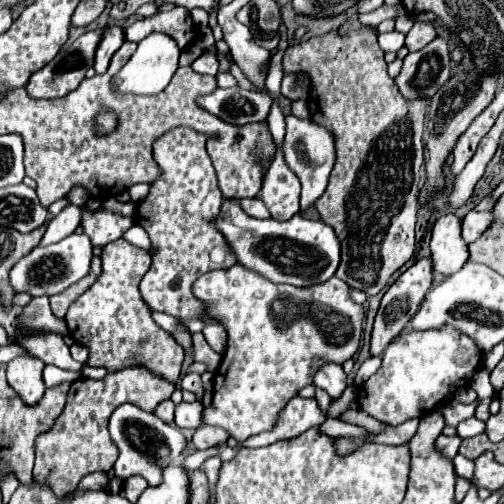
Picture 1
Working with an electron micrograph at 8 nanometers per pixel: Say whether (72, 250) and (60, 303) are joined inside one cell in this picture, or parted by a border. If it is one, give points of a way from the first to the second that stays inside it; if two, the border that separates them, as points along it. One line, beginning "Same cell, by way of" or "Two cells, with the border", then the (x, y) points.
Two cells, with the border (49, 298), (63, 293), (66, 289), (69, 289), (72, 285), (86, 277), (91, 269), (94, 255)

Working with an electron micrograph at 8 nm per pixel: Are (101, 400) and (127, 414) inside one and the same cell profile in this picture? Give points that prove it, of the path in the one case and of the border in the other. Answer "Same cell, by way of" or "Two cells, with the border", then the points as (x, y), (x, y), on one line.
Two cells, with the border (112, 437), (109, 432), (109, 418), (112, 416), (113, 410), (117, 409), (117, 406), (131, 403), (136, 405), (137, 408), (155, 414)

